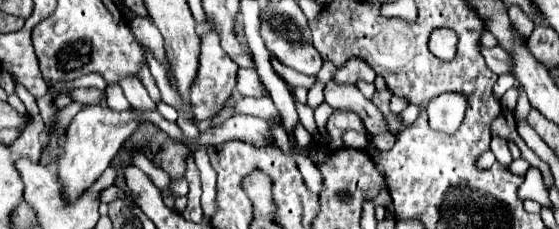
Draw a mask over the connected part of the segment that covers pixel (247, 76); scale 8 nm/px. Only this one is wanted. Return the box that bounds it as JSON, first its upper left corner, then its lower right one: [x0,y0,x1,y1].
[237,68,265,98]

